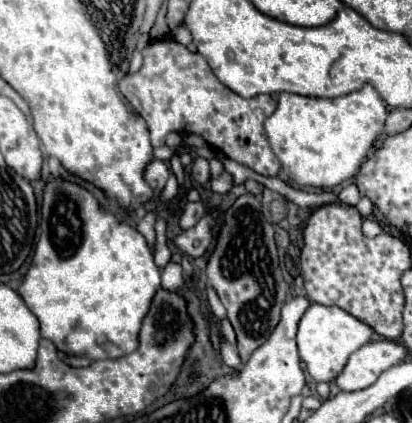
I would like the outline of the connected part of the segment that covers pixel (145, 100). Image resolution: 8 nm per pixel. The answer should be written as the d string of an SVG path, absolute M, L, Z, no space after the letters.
M172 38L150 42L144 50L144 64L140 72L128 74L120 80L120 92L130 106L140 114L150 132L152 146L164 146L168 132L192 132L202 136L210 146L224 152L230 160L244 164L258 174L276 176L280 162L270 150L264 134L264 120L274 112L276 100L270 94L258 94L254 98L242 98L222 86L212 74L210 66L198 52L188 52L186 46Z

